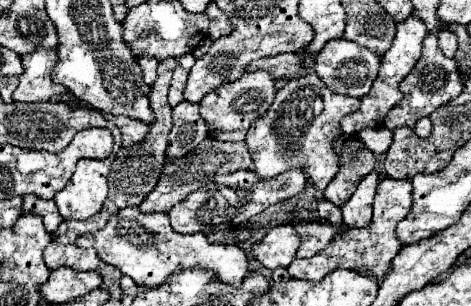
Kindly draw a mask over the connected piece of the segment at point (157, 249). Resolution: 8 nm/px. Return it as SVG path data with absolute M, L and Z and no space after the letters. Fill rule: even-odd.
M138 208L120 210L102 230L80 236L76 244L80 248L94 248L106 264L116 266L122 274L130 276L140 288L146 290L160 288L160 284L166 282L174 272L198 266L214 270L214 276L228 286L240 286L250 274L248 256L238 244L210 244L204 234L178 234L172 230L166 214L146 216L138 212Z

